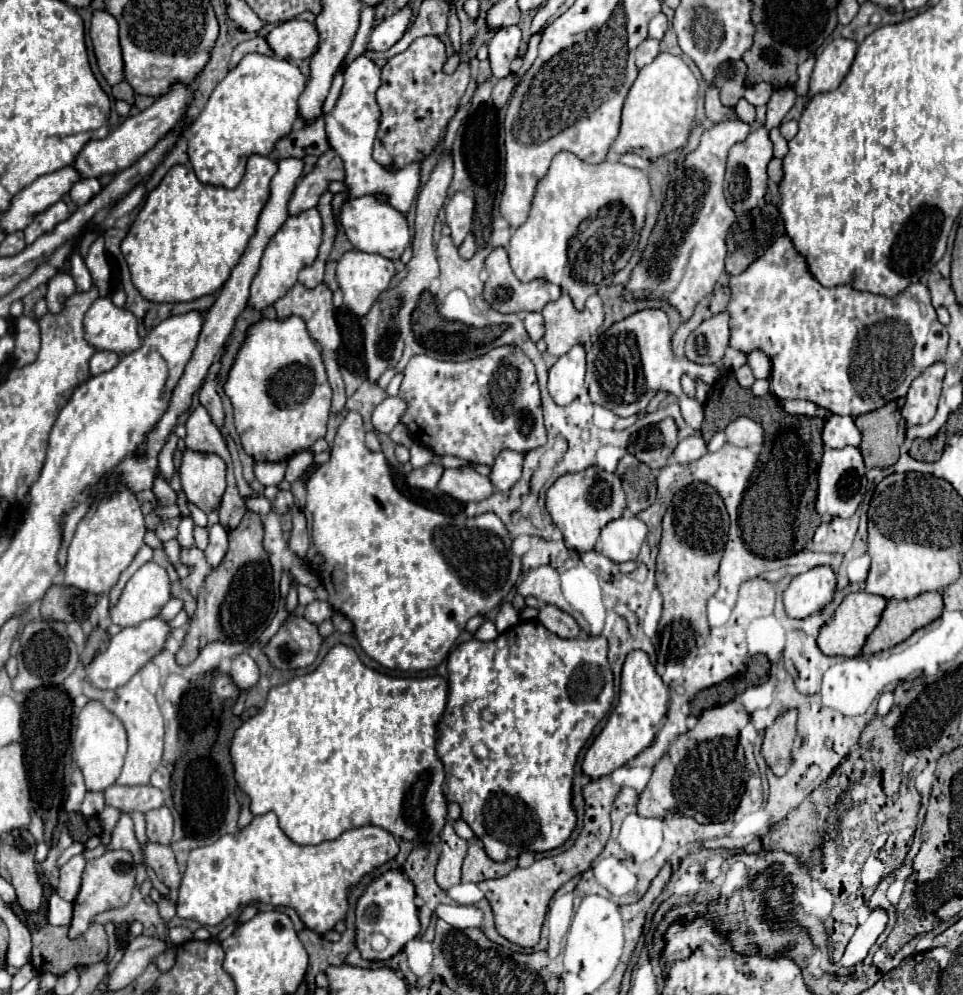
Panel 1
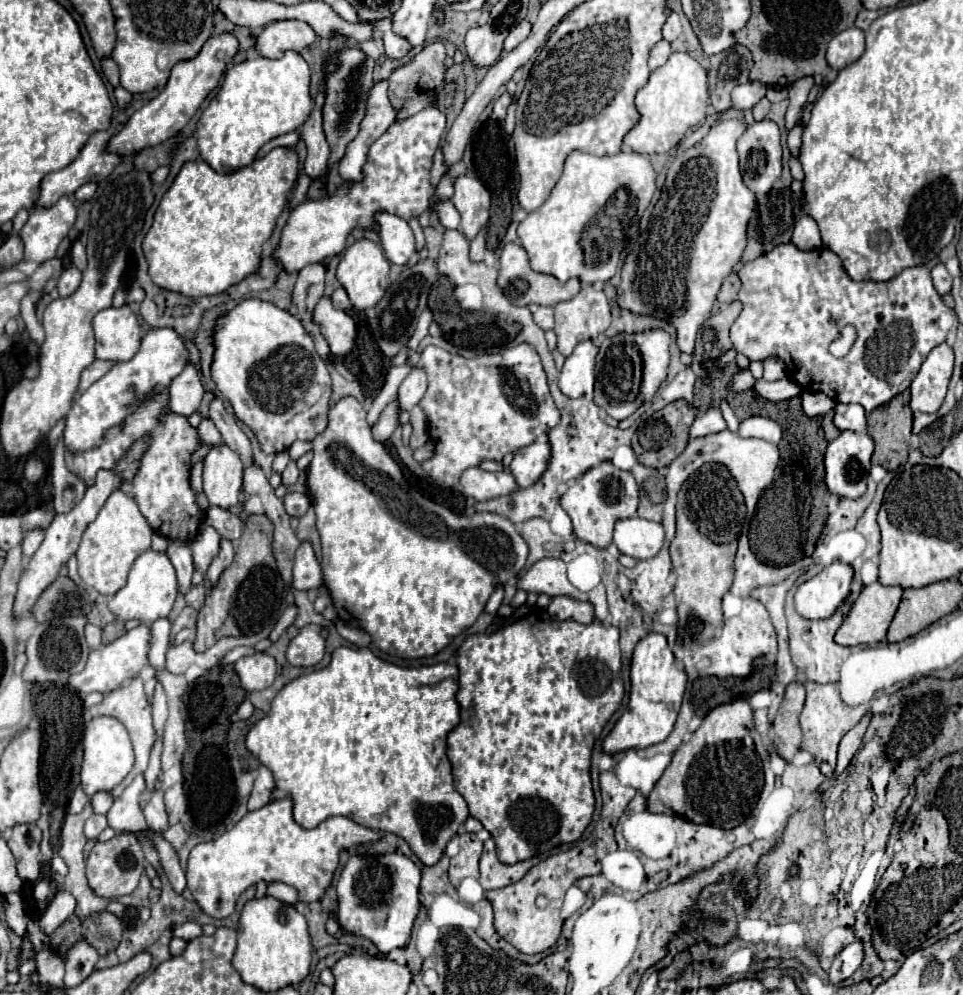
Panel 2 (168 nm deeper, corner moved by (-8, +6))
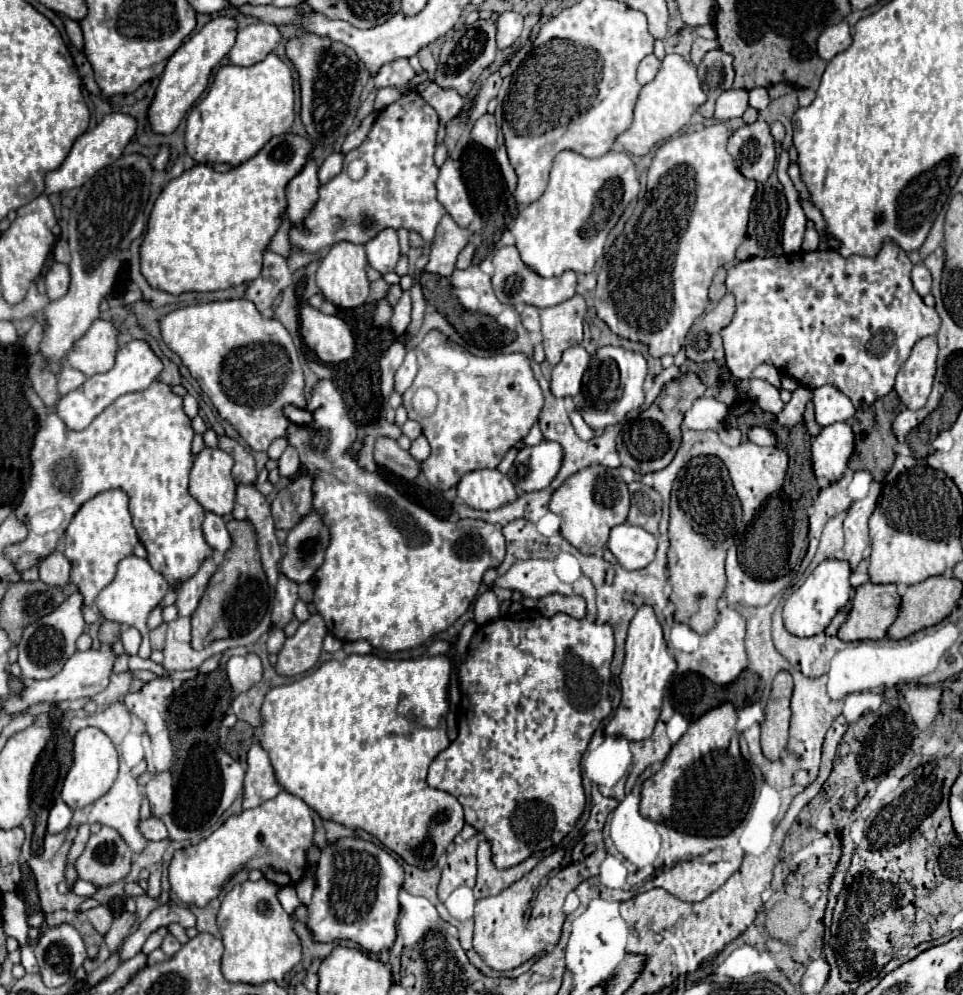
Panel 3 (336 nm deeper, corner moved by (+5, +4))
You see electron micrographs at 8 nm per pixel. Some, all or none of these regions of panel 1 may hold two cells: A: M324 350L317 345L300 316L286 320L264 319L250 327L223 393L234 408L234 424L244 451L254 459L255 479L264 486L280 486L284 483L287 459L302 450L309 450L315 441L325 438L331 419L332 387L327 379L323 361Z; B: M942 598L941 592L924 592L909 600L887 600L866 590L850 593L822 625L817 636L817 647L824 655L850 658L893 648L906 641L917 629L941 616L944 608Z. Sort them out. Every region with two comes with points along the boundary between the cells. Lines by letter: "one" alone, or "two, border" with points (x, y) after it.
A: two, border (254, 462), (270, 461), (286, 462)
B: two, border (887, 600), (877, 624), (863, 642), (860, 650), (861, 653)

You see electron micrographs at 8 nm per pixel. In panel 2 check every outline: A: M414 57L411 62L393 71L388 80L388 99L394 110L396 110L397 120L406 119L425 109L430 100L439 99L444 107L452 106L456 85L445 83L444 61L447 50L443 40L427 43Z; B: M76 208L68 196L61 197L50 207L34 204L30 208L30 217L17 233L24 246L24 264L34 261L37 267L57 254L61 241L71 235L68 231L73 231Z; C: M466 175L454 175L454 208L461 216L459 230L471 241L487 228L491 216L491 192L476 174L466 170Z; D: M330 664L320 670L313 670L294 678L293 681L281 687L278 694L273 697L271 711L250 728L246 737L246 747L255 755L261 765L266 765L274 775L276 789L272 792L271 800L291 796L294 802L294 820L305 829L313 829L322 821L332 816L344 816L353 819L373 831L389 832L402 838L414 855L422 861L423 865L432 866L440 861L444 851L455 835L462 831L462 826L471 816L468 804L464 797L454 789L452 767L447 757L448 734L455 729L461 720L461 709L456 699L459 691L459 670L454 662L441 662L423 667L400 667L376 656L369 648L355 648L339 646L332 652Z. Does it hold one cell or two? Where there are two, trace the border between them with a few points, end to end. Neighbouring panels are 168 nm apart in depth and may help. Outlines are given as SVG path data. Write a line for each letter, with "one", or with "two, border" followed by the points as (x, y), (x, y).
A: one
B: one
C: one
D: one

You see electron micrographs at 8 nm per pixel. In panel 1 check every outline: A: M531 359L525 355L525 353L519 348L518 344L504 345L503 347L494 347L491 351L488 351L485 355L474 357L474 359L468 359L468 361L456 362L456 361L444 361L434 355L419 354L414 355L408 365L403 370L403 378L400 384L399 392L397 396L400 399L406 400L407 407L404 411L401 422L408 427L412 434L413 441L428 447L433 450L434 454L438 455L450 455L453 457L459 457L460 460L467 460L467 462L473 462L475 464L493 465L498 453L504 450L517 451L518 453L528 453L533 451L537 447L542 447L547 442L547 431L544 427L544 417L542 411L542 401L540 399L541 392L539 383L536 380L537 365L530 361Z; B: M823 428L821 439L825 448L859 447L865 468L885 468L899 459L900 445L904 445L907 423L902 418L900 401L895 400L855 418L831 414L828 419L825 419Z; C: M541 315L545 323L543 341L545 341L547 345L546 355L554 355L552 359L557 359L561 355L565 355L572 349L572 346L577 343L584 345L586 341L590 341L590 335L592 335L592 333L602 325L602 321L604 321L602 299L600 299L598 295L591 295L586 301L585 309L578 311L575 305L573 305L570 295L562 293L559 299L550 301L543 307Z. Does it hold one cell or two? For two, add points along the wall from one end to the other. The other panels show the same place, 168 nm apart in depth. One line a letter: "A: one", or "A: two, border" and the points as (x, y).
A: one
B: two, border (855, 418), (854, 424), (860, 433), (859, 448)
C: one

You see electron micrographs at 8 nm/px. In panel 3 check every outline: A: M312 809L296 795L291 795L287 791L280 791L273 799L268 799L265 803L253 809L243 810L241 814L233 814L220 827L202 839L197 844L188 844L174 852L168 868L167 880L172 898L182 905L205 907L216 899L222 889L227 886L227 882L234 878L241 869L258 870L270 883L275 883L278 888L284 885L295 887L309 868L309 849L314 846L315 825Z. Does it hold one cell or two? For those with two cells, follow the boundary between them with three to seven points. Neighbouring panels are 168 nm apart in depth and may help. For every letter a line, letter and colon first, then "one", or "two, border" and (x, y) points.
A: one

